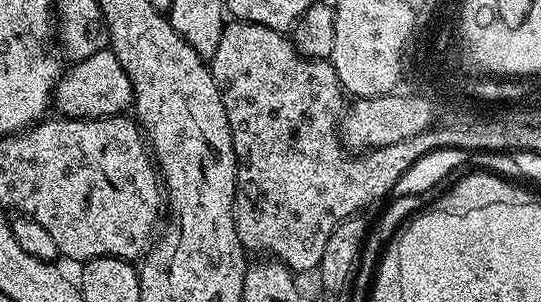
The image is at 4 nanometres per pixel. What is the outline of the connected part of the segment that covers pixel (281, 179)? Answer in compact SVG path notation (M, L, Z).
M232 20L227 23L222 32L222 40L218 44L218 52L210 59L212 75L220 89L222 104L226 108L226 120L230 120L230 132L232 133L232 143L234 144L234 156L236 157L236 231L238 240L245 251L256 253L256 256L267 256L275 260L279 265L288 267L293 272L299 270L315 271L322 260L322 252L326 248L326 240L330 240L330 232L342 224L342 220L353 217L357 212L364 212L371 202L376 202L379 198L384 198L392 194L394 184L402 177L402 172L414 164L422 153L420 138L402 140L398 144L389 146L379 146L377 150L360 152L353 157L340 140L340 119L346 113L346 91L340 85L336 69L331 61L306 58L296 49L291 37L285 36L279 30L271 30L262 24L253 22L242 22Z

